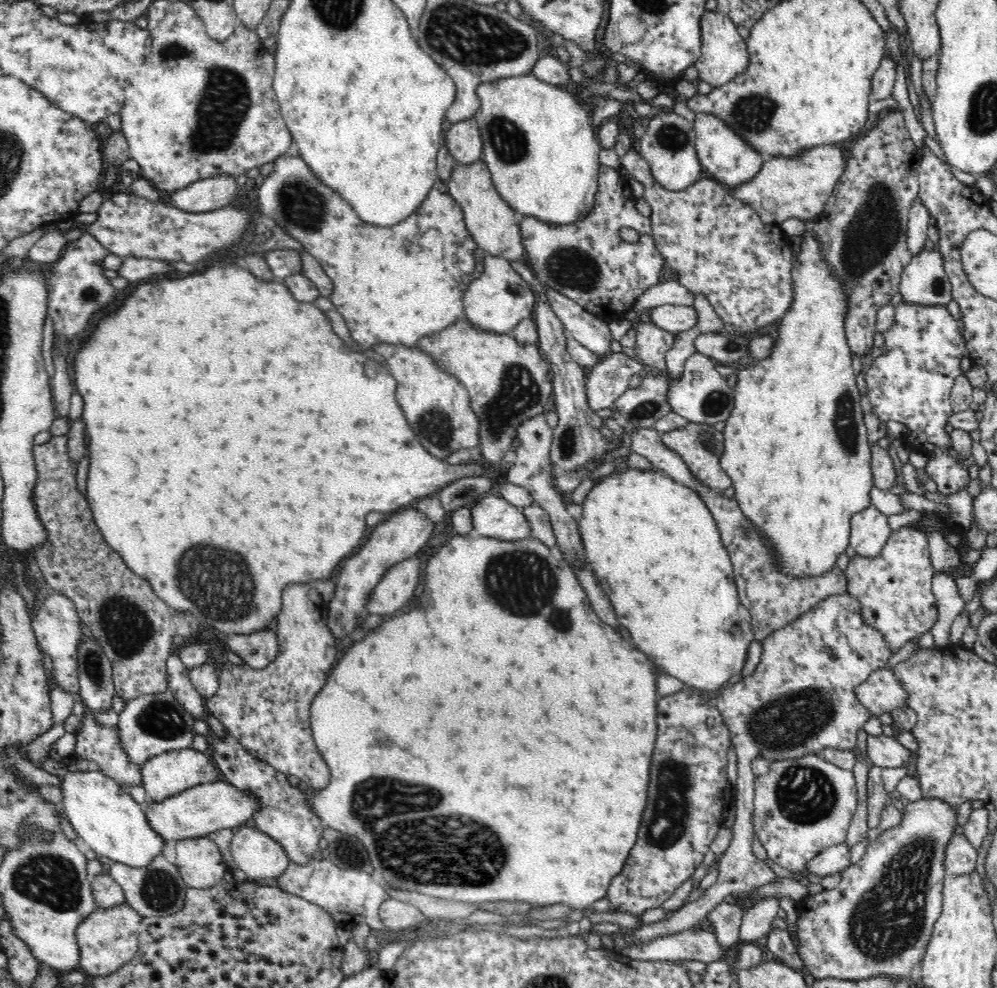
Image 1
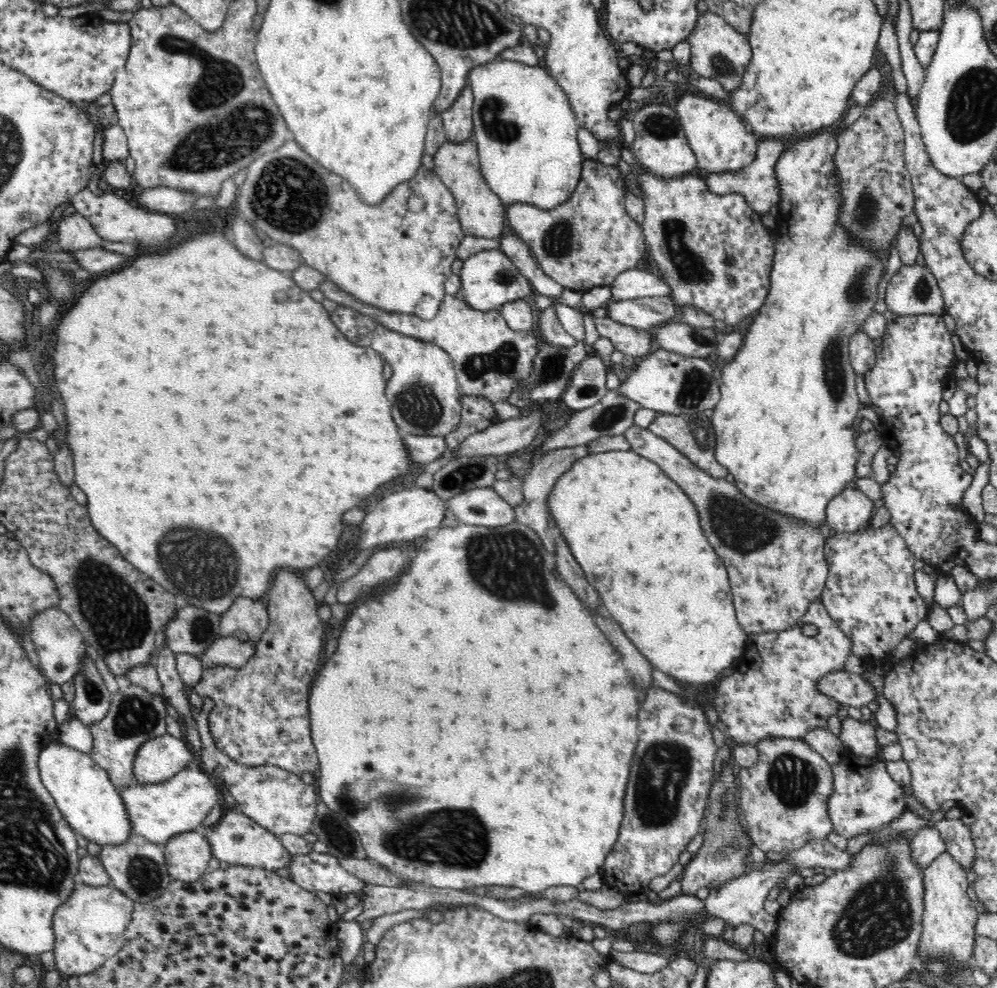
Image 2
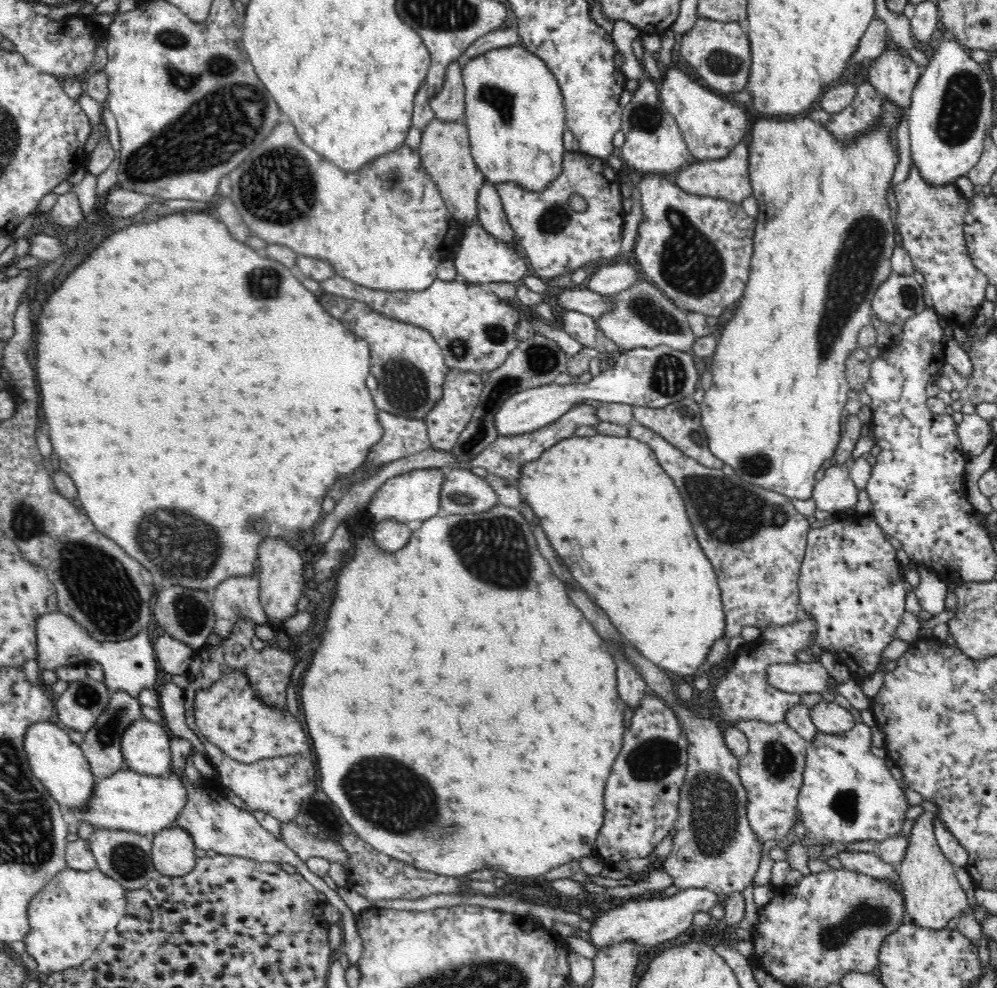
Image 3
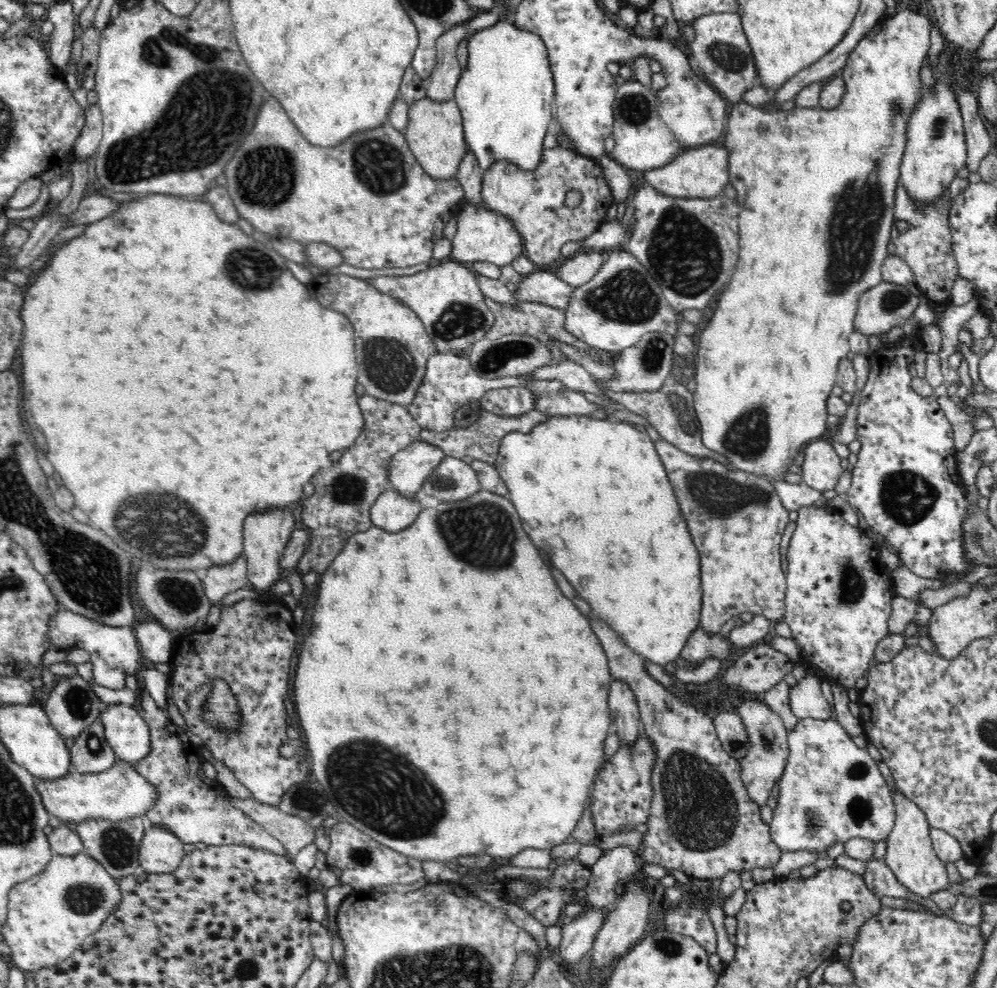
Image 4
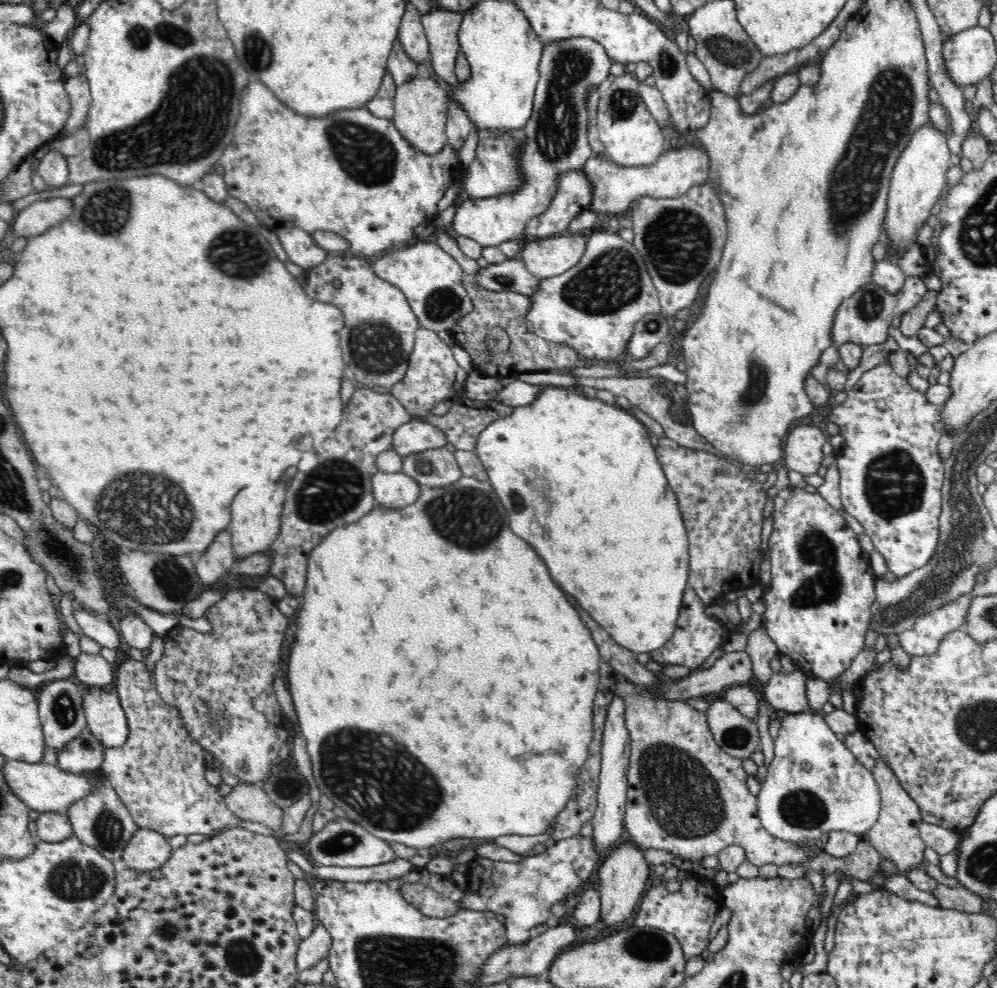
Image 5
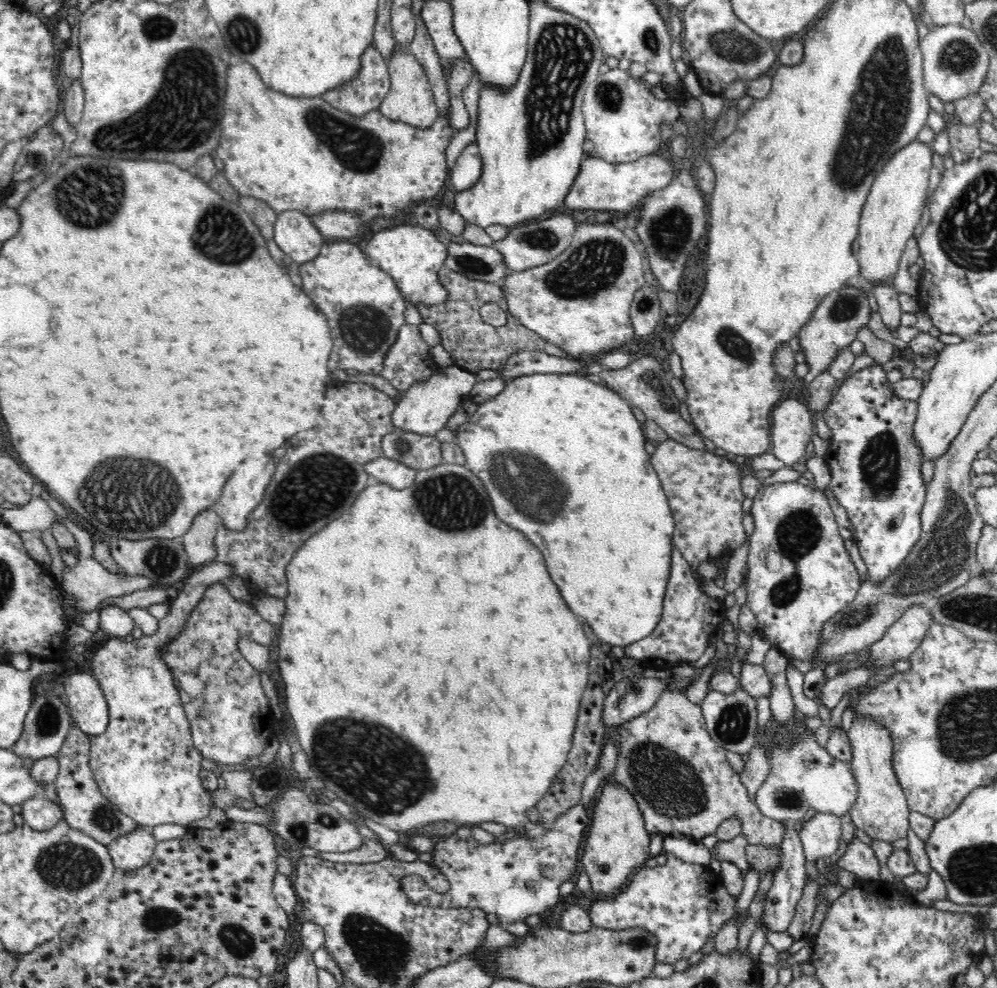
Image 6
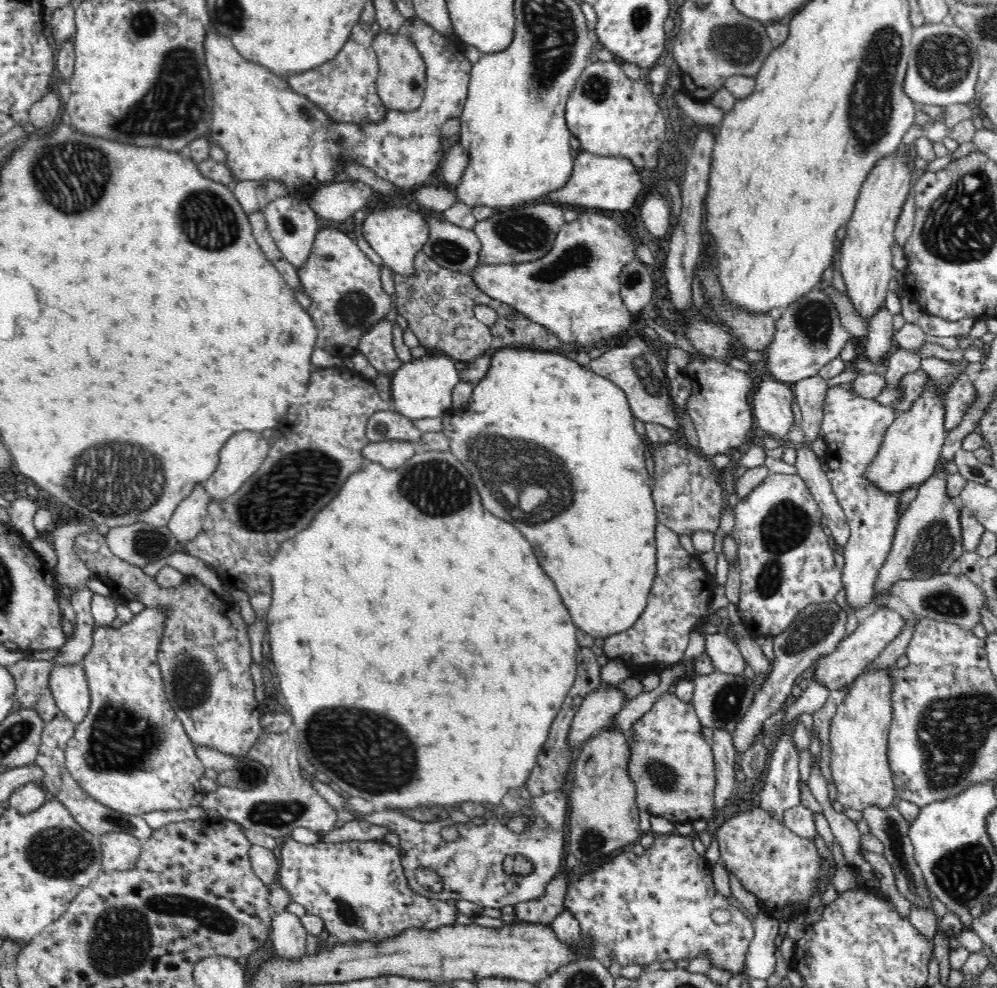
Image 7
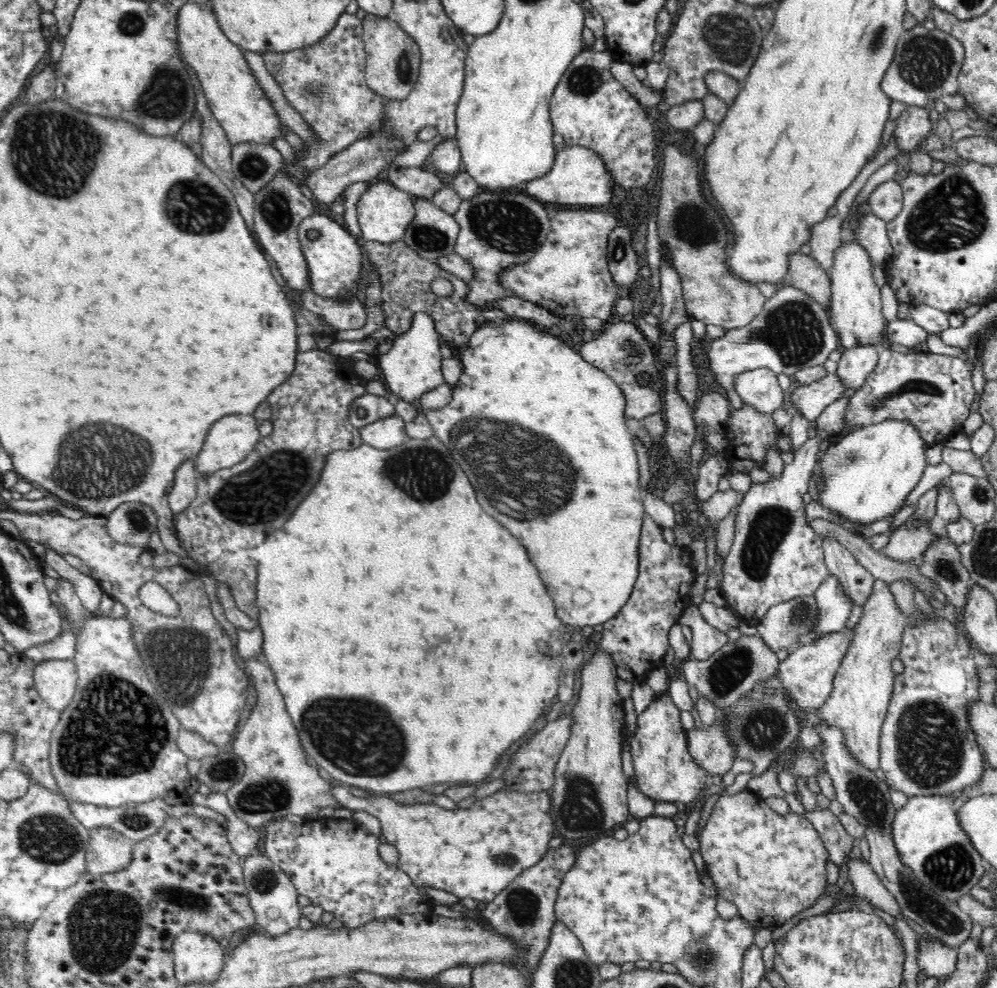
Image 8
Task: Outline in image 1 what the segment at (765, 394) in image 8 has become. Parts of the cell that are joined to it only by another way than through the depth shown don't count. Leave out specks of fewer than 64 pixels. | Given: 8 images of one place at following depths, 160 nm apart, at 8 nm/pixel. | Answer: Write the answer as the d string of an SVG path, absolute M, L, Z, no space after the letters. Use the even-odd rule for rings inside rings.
M868 506L862 512L854 512L850 523L850 548L866 558L880 556L884 544L893 532L888 525L888 517L876 507Z

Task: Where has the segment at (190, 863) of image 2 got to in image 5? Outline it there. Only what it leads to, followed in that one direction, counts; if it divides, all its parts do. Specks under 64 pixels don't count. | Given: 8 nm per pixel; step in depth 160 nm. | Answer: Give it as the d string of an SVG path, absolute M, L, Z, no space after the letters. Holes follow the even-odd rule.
M138 828L124 848L122 860L133 872L153 872L166 864L172 846L159 832Z

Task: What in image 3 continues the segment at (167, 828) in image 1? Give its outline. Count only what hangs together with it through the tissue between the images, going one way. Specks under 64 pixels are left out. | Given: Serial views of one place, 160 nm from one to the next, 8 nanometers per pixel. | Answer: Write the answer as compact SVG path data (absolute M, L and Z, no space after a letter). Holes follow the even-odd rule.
M171 736L172 752L171 771L164 776L146 776L138 774L129 767L120 768L108 778L96 779L92 798L84 810L64 808L73 813L78 820L92 824L95 828L106 828L116 831L128 831L138 834L160 834L164 828L178 827L176 818L186 806L186 787L182 783L186 758L192 753L192 744L188 739Z

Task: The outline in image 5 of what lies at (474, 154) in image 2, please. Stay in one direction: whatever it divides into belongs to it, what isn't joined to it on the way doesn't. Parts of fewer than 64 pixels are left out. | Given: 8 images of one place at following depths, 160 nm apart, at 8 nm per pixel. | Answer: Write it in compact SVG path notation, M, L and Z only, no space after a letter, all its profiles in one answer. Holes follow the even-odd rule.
M419 75L414 76L406 84L396 85L394 96L394 116L392 122L398 132L418 151L428 156L436 156L446 138L446 120L448 120L448 103L446 89L433 78L424 79Z

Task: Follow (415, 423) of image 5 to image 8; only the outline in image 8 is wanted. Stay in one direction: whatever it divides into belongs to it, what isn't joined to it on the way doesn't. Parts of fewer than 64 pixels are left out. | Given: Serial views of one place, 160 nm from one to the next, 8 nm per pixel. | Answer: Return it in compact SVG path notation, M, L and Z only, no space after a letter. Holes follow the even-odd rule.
M418 310L410 316L410 319L412 319L412 326L402 334L395 334L391 341L391 349L388 349L385 354L376 355L375 361L386 384L389 384L388 391L411 405L420 403L419 398L424 394L444 384L444 375L442 375L443 359L440 355L440 345L443 341L436 332L433 318Z

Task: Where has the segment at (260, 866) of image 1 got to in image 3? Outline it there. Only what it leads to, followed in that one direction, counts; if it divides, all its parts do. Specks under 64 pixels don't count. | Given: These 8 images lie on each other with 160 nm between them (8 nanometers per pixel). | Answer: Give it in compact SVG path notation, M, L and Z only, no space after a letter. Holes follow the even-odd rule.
M184 774L182 783L186 787L186 806L182 808L182 812L178 814L176 823L178 826L190 833L194 844L197 848L202 850L214 850L217 854L229 854L230 856L241 856L242 858L249 858L256 862L272 862L274 864L292 864L296 871L305 878L314 889L319 893L326 895L327 901L342 914L340 919L343 932L342 952L347 956L349 964L358 964L358 961L364 951L364 944L360 935L358 935L356 921L357 918L352 911L341 900L340 896L328 884L324 882L323 878L313 874L306 866L305 861L302 861L298 855L291 849L284 840L277 839L268 830L264 829L258 823L258 820L252 815L252 812L245 811L230 803L228 799L222 797L217 786L216 780L207 783L205 789L198 791L194 789L188 782L188 778Z

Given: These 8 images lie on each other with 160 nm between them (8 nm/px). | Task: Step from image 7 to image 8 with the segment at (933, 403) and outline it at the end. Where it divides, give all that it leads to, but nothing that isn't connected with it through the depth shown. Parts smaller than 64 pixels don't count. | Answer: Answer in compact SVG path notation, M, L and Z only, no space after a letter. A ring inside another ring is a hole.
M884 420L883 422L880 422L879 424L866 426L863 428L863 430L860 430L860 431L853 431L852 433L840 432L840 434L838 434L838 436L833 436L830 439L831 439L831 441L830 441L829 447L827 448L827 451L825 452L824 456L822 457L821 462L815 463L815 470L813 471L813 474L810 475L810 479L812 478L815 480L816 489L817 489L817 482L820 480L821 475L825 476L825 491L823 493L820 493L817 490L817 493L819 495L819 500L821 500L821 502L823 502L821 505L825 508L830 508L830 510L835 510L841 516L843 516L843 518L847 518L847 520L849 520L850 522L857 522L858 524L868 524L871 522L876 522L876 520L880 520L881 518L886 518L887 516L894 514L894 512L896 512L896 510L900 509L900 507L903 505L903 502L904 502L904 499L906 498L906 496L908 496L908 494L910 494L910 492L912 492L912 490L914 490L914 488L916 488L916 484L918 484L920 478L922 478L925 468L927 467L926 450L927 450L927 447L930 446L930 444L928 442L924 441L923 438L921 438L921 434L919 434L919 431L910 422L901 422L900 420Z

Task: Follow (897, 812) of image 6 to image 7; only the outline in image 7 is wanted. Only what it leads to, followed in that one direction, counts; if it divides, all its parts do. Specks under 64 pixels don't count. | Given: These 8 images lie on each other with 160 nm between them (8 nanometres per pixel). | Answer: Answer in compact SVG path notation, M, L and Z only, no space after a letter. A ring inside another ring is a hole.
M868 666L862 675L856 676L856 680L846 686L849 695L837 706L830 723L830 769L838 794L837 800L842 806L858 812L868 804L888 808L894 804L897 796L887 757L888 732L893 716L890 674L890 669L870 671Z

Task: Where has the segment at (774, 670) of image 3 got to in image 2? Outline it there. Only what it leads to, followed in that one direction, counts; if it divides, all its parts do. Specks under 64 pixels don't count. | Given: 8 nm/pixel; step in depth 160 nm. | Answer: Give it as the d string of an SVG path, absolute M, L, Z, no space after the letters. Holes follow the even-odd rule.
M845 671L822 676L816 682L816 687L820 689L820 693L832 697L840 704L857 709L868 706L872 700L877 699L872 682L862 675Z

